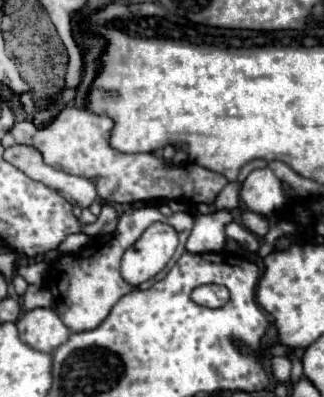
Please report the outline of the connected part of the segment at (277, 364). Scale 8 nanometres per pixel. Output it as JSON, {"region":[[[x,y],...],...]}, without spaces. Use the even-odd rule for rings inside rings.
{"region":[[[275,357],[271,363],[273,363],[273,377],[277,381],[289,381],[291,361],[287,357]]]}

